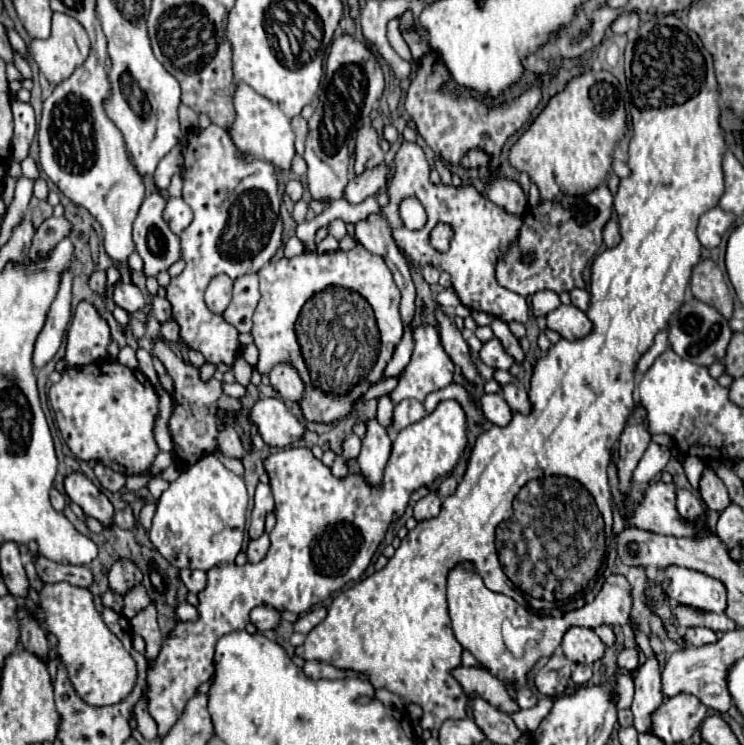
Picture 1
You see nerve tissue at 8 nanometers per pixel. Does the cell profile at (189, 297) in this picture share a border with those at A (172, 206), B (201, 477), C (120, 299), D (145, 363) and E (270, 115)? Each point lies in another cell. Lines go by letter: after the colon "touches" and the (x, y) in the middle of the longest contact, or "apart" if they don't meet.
A: touches (191, 212)
B: apart
C: apart
D: apart
E: touches (243, 156)

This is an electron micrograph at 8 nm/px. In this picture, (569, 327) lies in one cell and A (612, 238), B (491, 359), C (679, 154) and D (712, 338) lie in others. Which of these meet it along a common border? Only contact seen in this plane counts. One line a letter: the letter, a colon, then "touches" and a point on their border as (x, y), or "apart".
A: apart
B: apart
C: touches (584, 336)
D: apart

